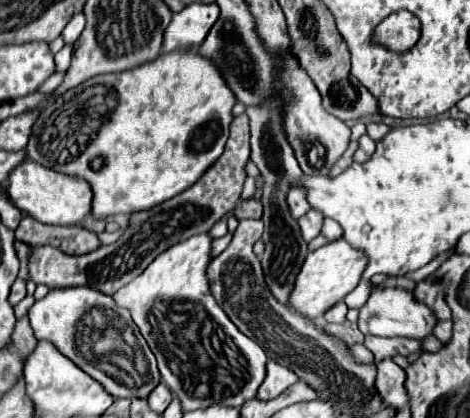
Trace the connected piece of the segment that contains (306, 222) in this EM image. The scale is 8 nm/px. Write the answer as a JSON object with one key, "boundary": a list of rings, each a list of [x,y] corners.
{"boundary":[[[311,208],[305,216],[301,216],[299,220],[299,226],[301,226],[301,232],[303,232],[303,238],[305,242],[311,242],[315,236],[319,236],[321,232],[321,226],[323,226],[323,214],[315,208]]]}

